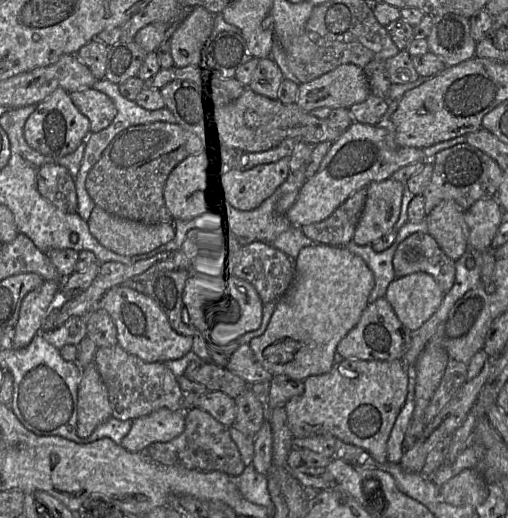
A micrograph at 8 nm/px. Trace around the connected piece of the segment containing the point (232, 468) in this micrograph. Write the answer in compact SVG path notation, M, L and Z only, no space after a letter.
M194 407L183 412L185 412L184 431L171 441L151 444L145 453L164 465L181 465L200 472L222 471L235 479L240 476L246 466L229 434L228 427L200 408Z

